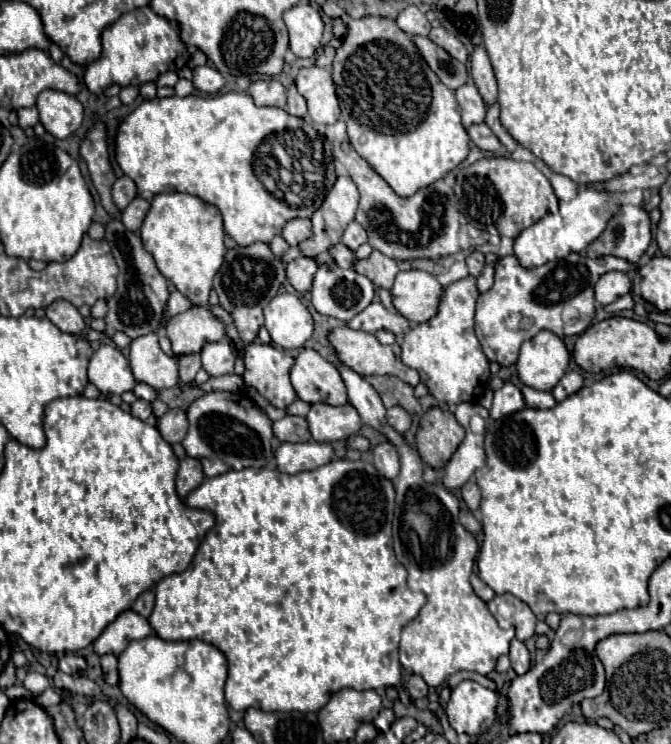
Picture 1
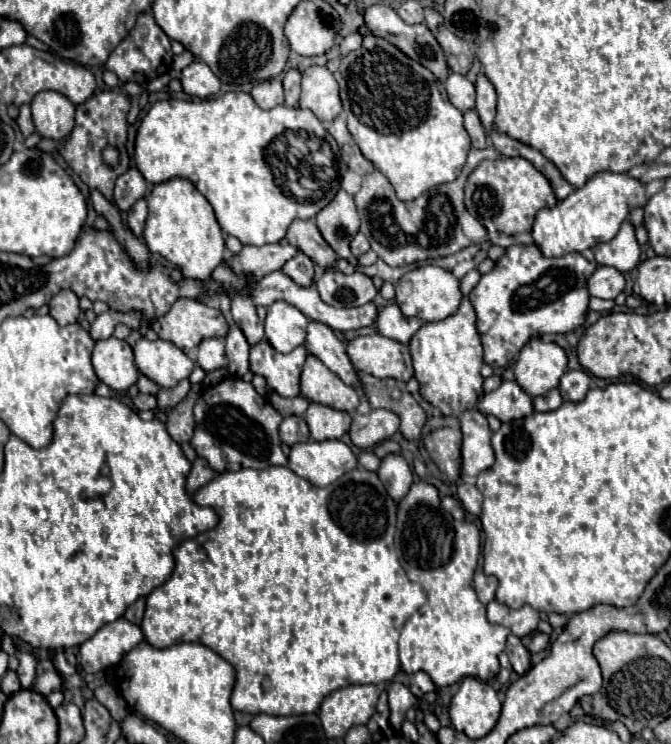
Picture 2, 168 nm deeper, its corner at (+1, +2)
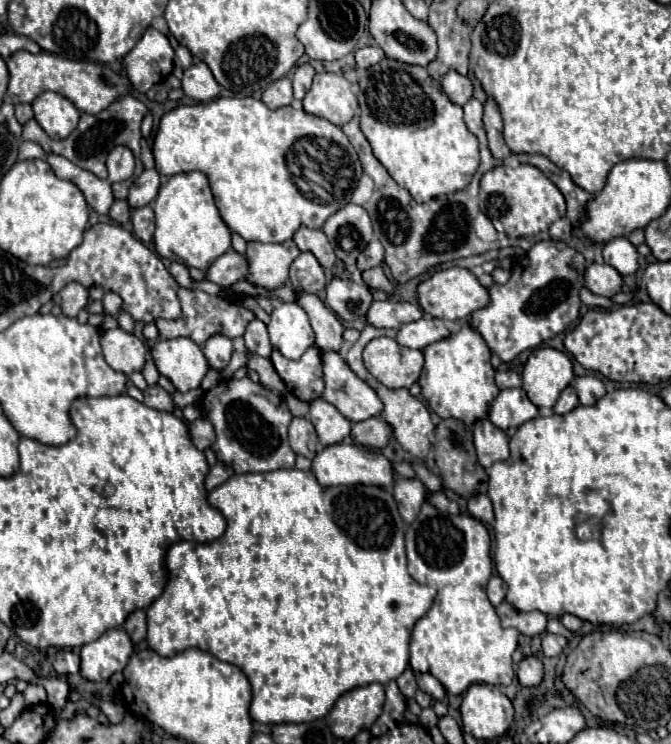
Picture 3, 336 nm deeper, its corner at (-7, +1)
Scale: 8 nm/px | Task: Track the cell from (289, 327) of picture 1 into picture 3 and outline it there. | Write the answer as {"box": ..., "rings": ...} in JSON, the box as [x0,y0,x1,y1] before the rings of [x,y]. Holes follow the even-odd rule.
{"box":[267,303,315,359],"rings":[[[281,303],[275,307],[267,329],[271,345],[279,349],[287,359],[299,359],[303,351],[315,341],[309,317],[297,303]]]}

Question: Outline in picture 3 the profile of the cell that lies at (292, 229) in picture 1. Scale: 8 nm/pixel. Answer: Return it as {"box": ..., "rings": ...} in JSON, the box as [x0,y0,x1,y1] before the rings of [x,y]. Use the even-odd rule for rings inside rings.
{"box":[293,227,337,269],"rings":[[[299,227],[293,235],[293,241],[297,243],[297,247],[301,251],[309,251],[317,257],[317,261],[321,263],[321,267],[325,269],[331,269],[333,263],[337,261],[335,253],[333,253],[333,247],[327,239],[327,235],[321,231],[321,229],[311,229],[311,227]]]}

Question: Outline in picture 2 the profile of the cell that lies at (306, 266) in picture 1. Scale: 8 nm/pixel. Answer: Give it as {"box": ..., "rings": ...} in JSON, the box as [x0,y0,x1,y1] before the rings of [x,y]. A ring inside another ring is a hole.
{"box":[281,252,315,288],"rings":[[[297,252],[291,260],[287,260],[287,262],[283,264],[281,272],[283,272],[285,276],[289,276],[295,284],[303,286],[303,288],[307,288],[307,286],[313,284],[313,274],[315,274],[315,270],[313,270],[313,260],[311,260],[309,256],[305,256],[303,252]]]}

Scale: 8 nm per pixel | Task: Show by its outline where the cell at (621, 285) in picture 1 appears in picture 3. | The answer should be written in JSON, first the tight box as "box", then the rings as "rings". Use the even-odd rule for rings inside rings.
{"box":[585,263,623,297],"rings":[[[591,263],[587,267],[587,271],[585,271],[585,287],[591,289],[595,295],[613,297],[613,295],[617,295],[621,291],[623,277],[611,265]]]}

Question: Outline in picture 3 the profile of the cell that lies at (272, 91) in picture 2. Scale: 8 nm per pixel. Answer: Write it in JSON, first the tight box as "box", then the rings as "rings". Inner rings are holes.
{"box":[263,77,293,109],"rings":[[[283,77],[275,83],[271,83],[265,91],[263,91],[263,103],[269,109],[279,109],[279,107],[287,107],[293,101],[293,91],[291,91],[291,81],[289,77]]]}

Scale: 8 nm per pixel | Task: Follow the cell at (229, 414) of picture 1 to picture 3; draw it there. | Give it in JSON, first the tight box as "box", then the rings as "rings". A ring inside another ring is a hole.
{"box":[201,377,295,473],"rings":[[[249,377],[229,379],[205,393],[201,411],[213,423],[217,435],[211,449],[217,459],[231,465],[235,473],[265,473],[295,467],[295,453],[291,451],[287,439],[287,427],[293,415],[281,395],[273,395]]]}

